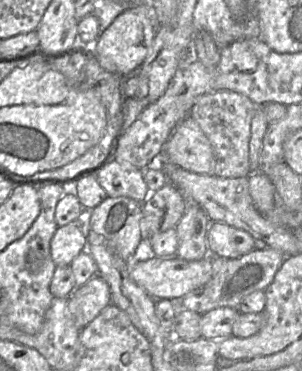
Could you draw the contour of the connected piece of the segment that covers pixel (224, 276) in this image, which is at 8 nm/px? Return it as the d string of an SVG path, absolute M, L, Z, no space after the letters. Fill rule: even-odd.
M258 245L256 249L239 258L211 256L212 274L210 280L203 286L189 292L179 301L179 308L203 315L216 308L239 306L241 301L255 291L264 291L274 280L274 277L286 256L272 248Z

